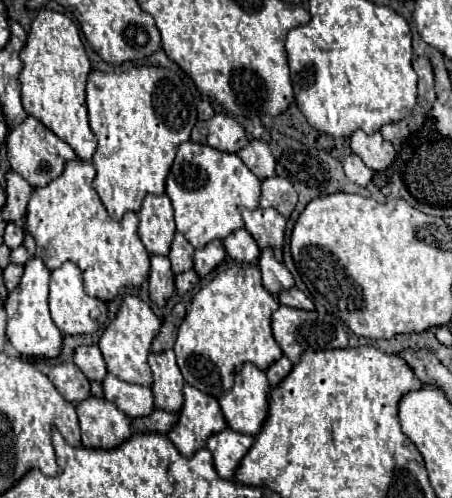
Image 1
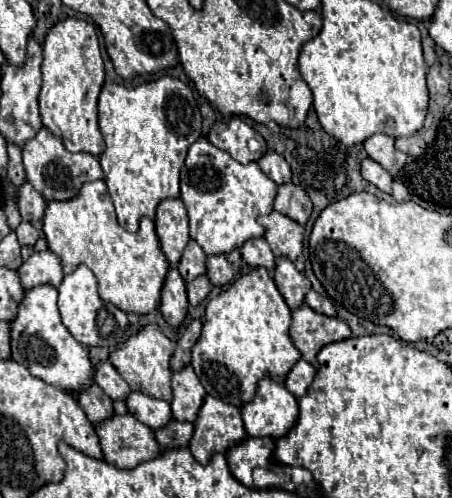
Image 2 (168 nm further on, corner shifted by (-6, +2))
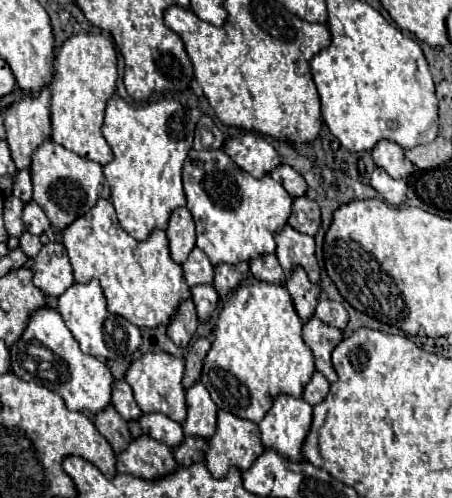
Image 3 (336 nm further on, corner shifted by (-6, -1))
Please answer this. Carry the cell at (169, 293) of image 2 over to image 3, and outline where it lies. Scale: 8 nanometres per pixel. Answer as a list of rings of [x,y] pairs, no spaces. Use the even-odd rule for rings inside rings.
[[[186,299],[178,305],[174,317],[168,323],[168,337],[178,345],[178,347],[188,347],[194,331],[198,327],[198,317],[192,299]]]

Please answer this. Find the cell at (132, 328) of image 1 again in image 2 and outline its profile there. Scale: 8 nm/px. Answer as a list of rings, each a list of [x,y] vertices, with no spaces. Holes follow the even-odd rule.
[[[150,324],[144,330],[140,330],[138,334],[130,336],[128,342],[122,348],[112,352],[110,362],[116,366],[116,370],[122,374],[122,378],[128,382],[128,386],[134,392],[142,392],[142,394],[148,394],[152,398],[172,402],[172,388],[170,388],[170,380],[172,380],[172,370],[170,370],[172,350],[176,350],[176,344],[172,340],[168,340],[160,332],[158,326]]]

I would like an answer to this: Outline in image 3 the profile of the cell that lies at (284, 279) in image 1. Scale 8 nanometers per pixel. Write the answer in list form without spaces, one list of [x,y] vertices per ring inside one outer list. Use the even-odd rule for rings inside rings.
[[[296,267],[290,273],[284,287],[288,289],[288,293],[294,301],[298,317],[306,323],[314,315],[314,307],[316,307],[316,301],[318,301],[318,295],[320,295],[320,287],[310,283],[310,279],[306,277],[306,271],[302,267]]]

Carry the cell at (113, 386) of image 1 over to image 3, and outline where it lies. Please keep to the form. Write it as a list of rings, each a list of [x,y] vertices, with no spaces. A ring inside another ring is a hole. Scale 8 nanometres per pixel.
[[[142,413],[138,423],[144,433],[148,433],[156,441],[164,441],[168,447],[180,445],[180,437],[184,437],[180,423],[162,413]]]

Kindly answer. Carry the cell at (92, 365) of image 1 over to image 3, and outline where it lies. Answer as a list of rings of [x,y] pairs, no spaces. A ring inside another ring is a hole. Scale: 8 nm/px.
[[[126,381],[112,383],[112,405],[124,419],[138,419],[142,413],[132,397],[132,387]]]

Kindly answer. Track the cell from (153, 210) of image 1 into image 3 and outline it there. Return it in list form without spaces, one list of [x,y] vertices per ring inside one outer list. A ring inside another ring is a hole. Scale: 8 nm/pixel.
[[[178,207],[172,211],[168,227],[166,227],[168,243],[170,243],[170,255],[176,263],[184,263],[188,253],[196,247],[196,233],[192,215],[186,207]]]

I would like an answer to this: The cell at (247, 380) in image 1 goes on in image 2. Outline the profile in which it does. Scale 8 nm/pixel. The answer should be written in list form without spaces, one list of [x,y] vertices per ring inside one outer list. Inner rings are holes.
[[[264,378],[256,390],[256,398],[242,406],[242,420],[248,436],[262,438],[270,436],[274,440],[286,436],[298,418],[298,400],[270,378]]]

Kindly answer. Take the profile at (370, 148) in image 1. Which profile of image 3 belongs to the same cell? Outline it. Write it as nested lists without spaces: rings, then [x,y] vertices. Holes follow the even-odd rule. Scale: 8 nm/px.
[[[380,141],[372,149],[372,159],[378,167],[382,167],[390,177],[404,179],[412,173],[412,163],[404,157],[404,149],[394,141]]]

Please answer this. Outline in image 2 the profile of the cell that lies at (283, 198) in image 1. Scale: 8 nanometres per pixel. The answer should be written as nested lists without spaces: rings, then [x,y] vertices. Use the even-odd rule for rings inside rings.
[[[294,184],[278,186],[274,208],[282,212],[284,216],[296,220],[300,226],[304,226],[312,214],[312,202],[308,194],[300,186],[294,186]]]

